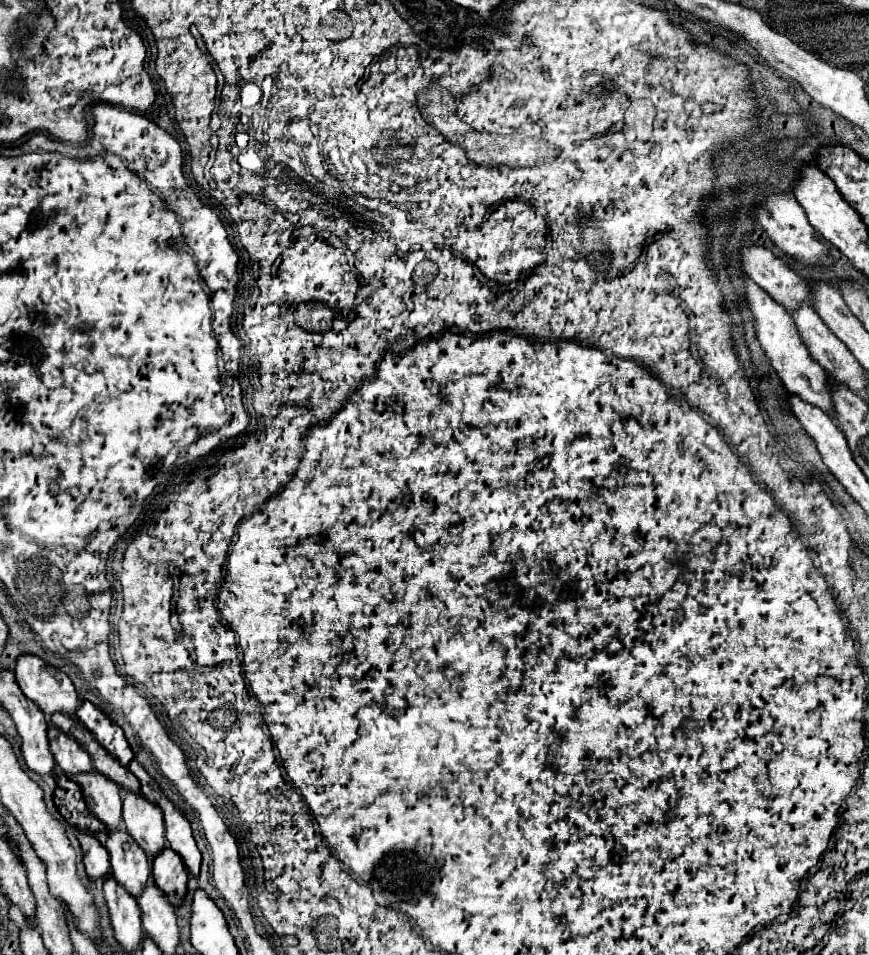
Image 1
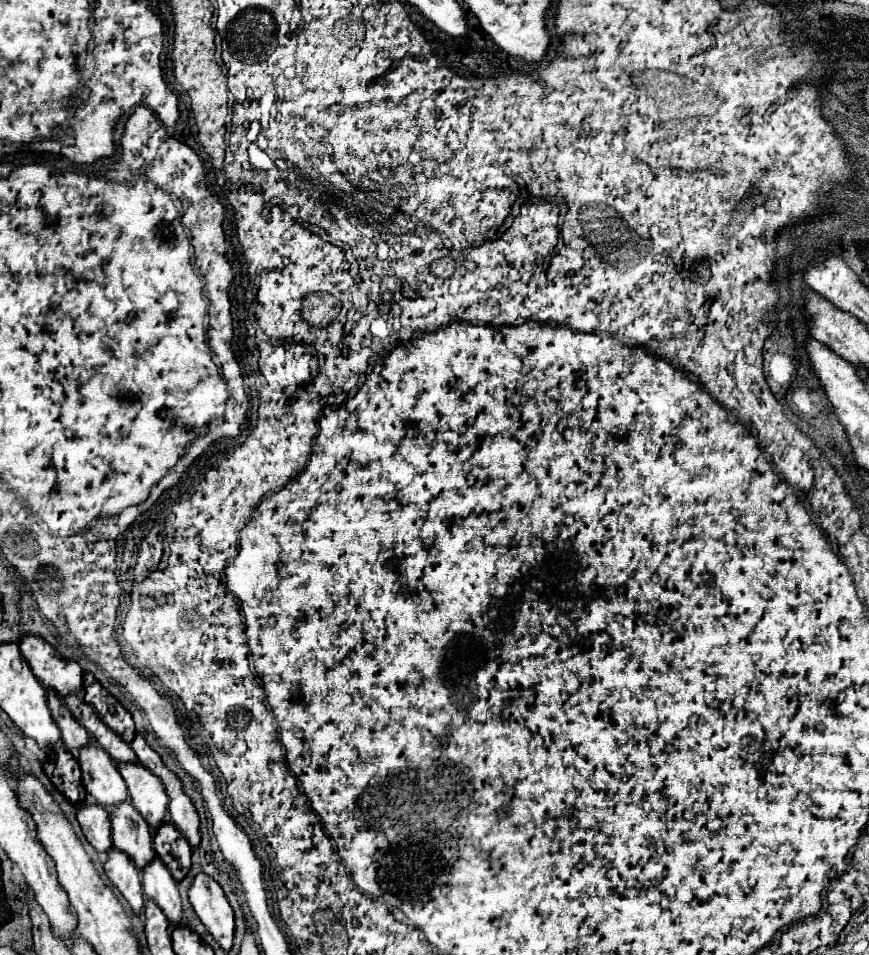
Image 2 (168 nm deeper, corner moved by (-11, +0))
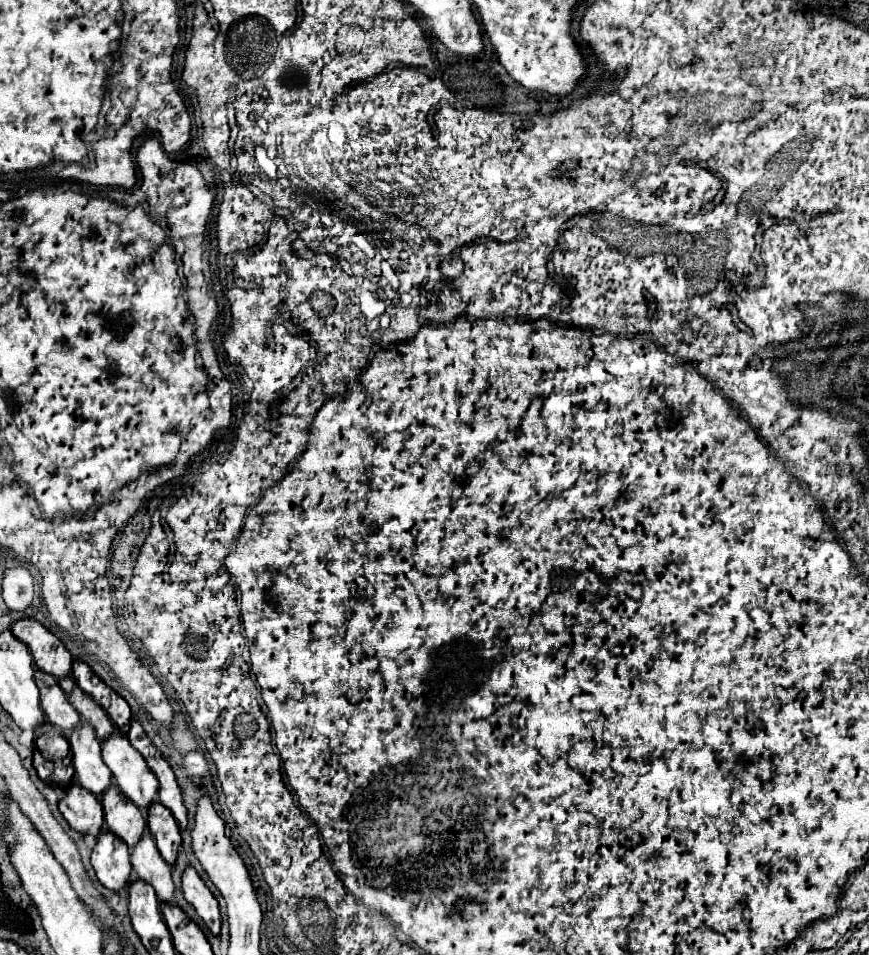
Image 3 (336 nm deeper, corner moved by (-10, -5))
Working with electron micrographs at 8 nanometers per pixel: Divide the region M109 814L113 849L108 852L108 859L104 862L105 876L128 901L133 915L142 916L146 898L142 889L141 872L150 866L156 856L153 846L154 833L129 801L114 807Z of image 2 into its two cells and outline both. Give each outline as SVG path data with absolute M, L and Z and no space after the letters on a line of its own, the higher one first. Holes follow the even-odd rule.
M129 801L114 807L109 814L113 848L123 851L140 872L144 871L156 856L154 833L148 823Z
M111 849L107 858L104 862L105 876L128 901L133 915L142 916L146 898L142 889L141 872L128 855L119 849Z

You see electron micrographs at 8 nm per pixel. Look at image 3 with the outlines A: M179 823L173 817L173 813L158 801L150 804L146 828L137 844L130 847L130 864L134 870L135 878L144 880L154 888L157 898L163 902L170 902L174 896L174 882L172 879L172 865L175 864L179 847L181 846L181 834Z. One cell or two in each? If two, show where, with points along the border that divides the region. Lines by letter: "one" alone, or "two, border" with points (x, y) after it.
A: two, border (146, 827), (155, 842), (158, 852), (171, 865)

